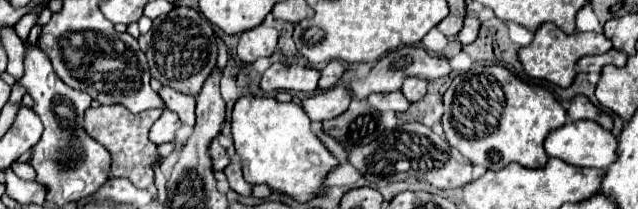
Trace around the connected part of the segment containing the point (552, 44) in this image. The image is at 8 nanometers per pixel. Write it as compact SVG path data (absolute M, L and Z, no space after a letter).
M543 23L535 31L533 41L527 47L519 49L519 61L521 61L521 65L529 77L547 79L559 87L569 87L575 79L575 63L579 57L605 53L609 49L611 49L611 41L603 33L581 33L581 31L577 31L573 35L567 35L561 29L557 29L553 23Z

